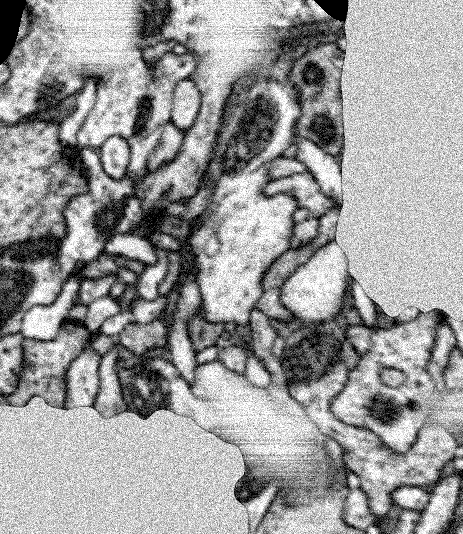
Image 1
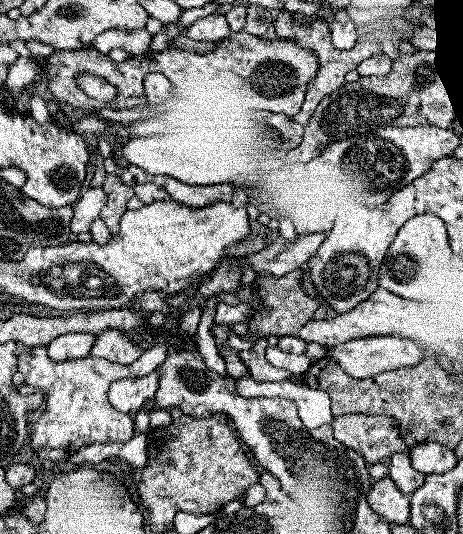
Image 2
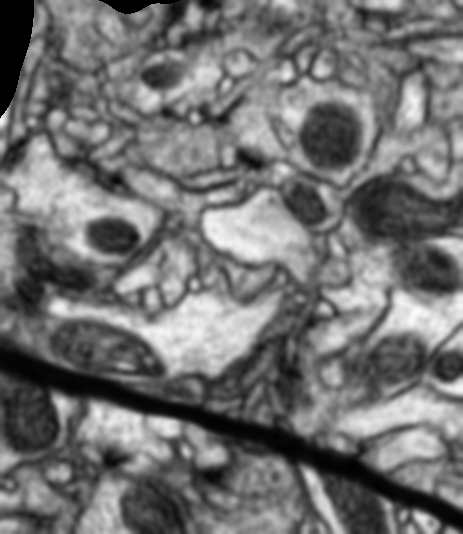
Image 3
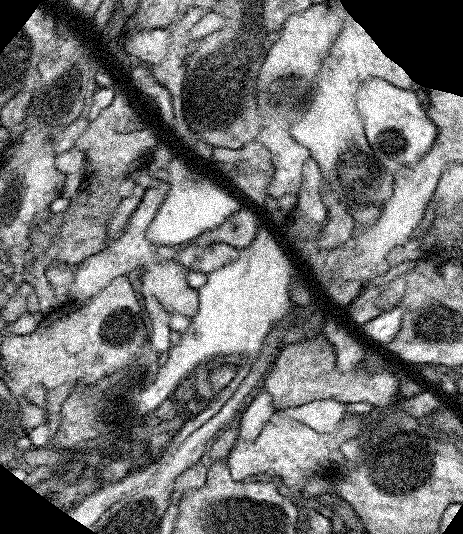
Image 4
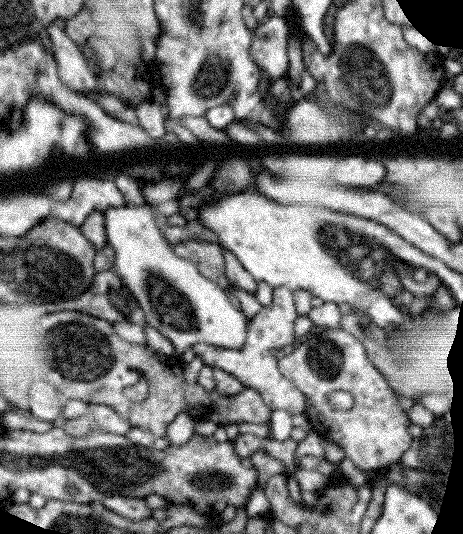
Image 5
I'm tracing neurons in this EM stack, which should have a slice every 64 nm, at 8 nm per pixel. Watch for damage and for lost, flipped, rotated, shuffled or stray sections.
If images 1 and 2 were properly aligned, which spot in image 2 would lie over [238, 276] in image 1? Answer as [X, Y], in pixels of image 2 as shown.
[203, 225]

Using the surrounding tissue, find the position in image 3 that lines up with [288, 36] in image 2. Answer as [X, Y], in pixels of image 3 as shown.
[353, 86]

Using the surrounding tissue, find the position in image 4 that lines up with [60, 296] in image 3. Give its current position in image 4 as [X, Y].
[147, 391]

